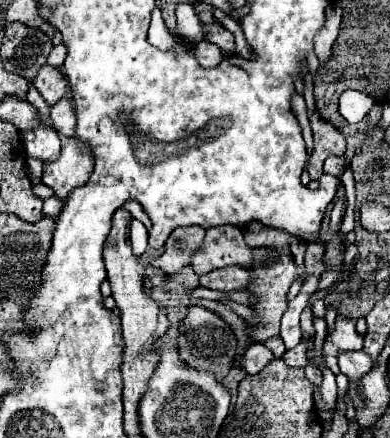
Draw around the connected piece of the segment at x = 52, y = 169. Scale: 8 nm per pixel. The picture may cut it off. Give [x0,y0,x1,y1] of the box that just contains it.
[43,138,93,198]

